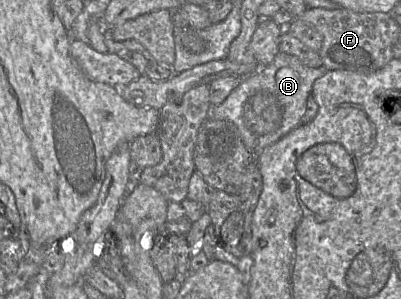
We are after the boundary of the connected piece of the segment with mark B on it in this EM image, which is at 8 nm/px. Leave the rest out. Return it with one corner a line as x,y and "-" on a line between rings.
279,52
273,62
243,78
240,84
221,104
213,106
210,117
216,120
232,122
237,127
247,150
257,156
265,147
277,142
301,124
301,119
306,111
308,97
312,94
312,86
315,80
327,71
323,65
311,68
304,65
297,57

